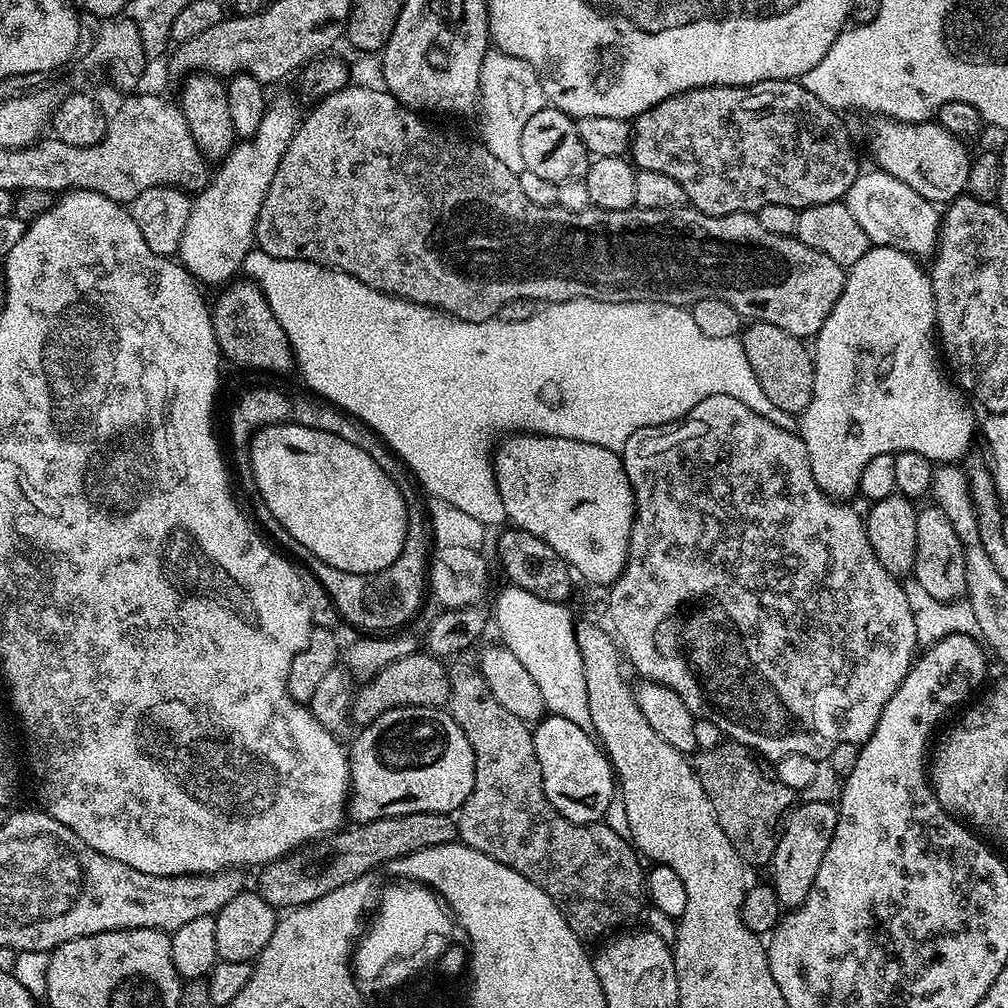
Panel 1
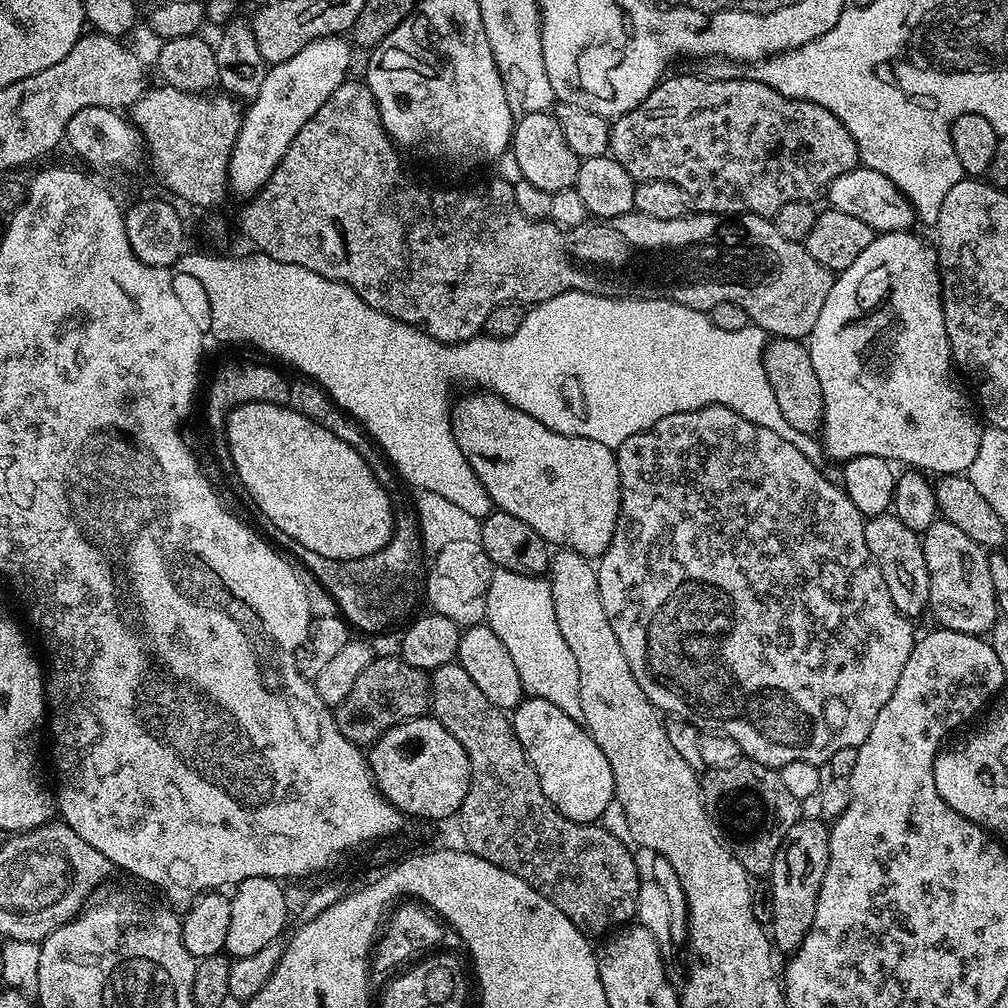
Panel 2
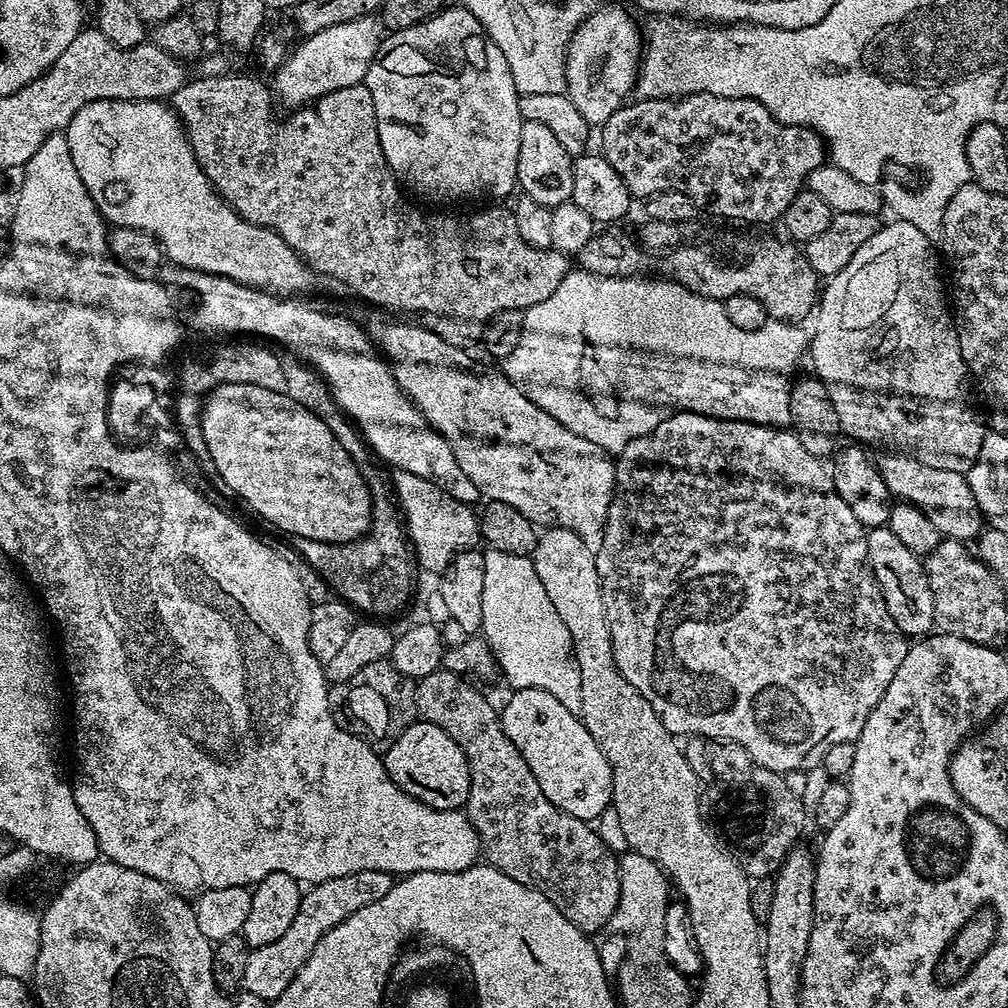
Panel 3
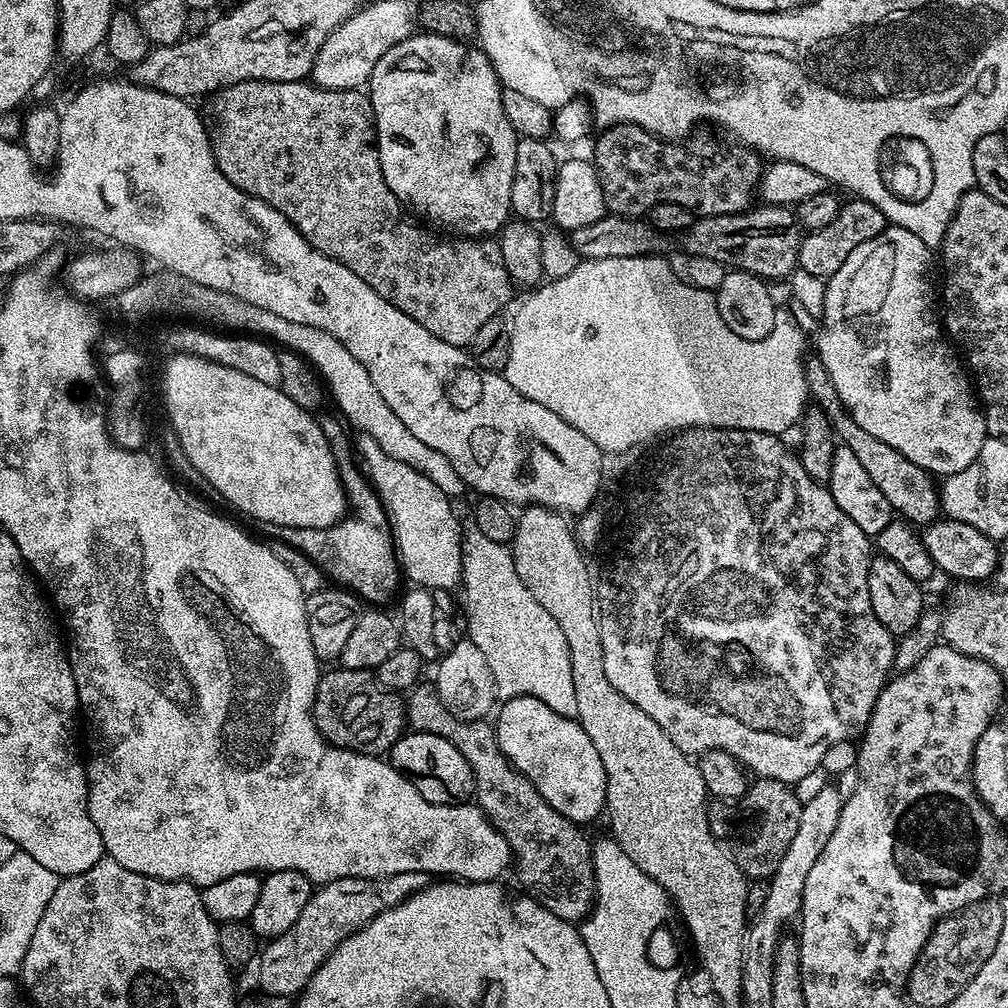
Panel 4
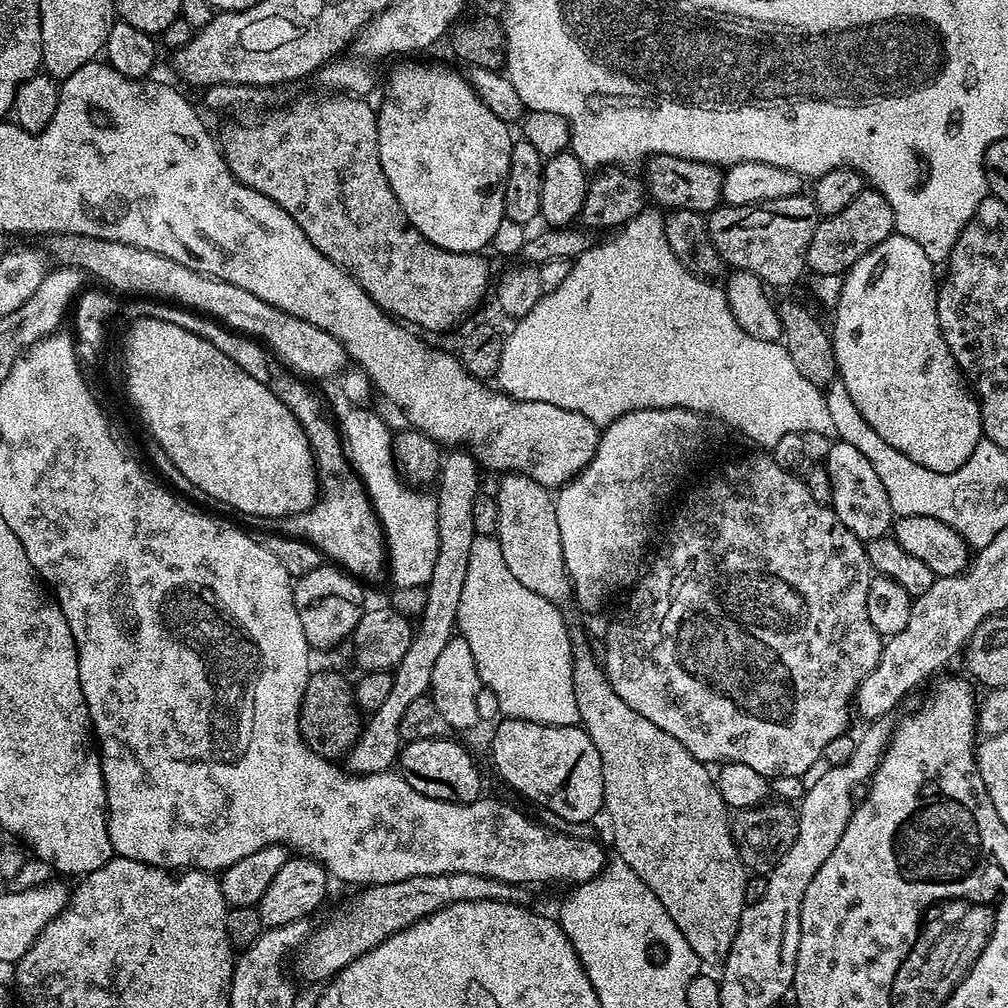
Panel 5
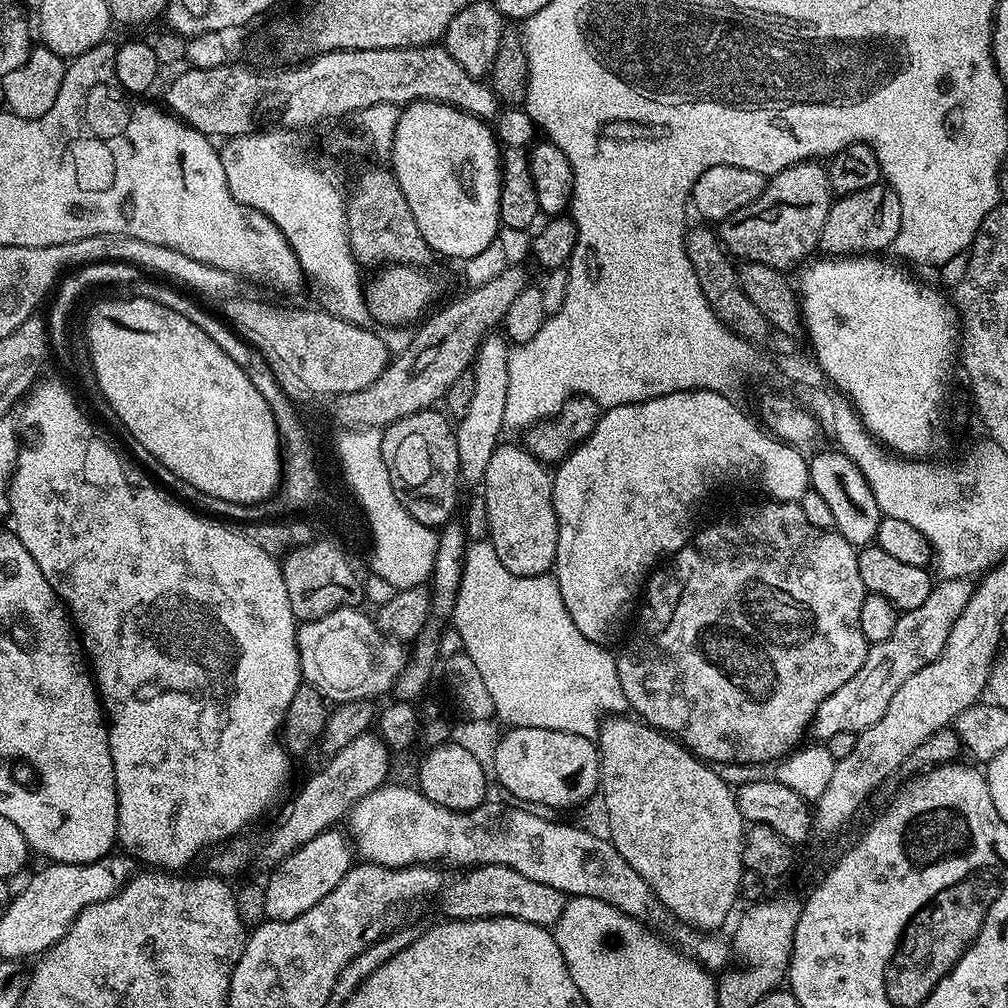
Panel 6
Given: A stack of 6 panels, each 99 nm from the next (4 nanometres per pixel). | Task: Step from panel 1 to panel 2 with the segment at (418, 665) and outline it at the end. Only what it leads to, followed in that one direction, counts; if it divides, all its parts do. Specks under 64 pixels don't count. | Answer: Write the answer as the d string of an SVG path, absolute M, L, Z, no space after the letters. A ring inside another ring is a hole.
M377 655L362 670L358 682L354 682L354 690L345 698L343 704L335 709L338 730L350 742L361 746L371 746L388 728L413 720L419 716L429 715L432 703L432 681L429 673L420 668L410 666L410 662L400 659L399 655Z

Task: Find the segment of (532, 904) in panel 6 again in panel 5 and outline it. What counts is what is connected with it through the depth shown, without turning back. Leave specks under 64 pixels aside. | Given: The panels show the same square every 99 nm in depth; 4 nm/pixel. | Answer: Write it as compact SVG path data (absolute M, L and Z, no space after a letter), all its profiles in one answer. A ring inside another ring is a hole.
M447 872L446 874L426 874L406 878L402 882L390 882L389 884L374 884L363 889L364 892L357 900L352 900L345 906L344 912L336 912L332 920L328 920L320 929L315 929L314 934L309 935L302 947L295 953L295 975L301 976L304 982L327 982L336 976L349 964L354 962L362 954L366 954L374 946L378 946L386 938L390 938L398 930L409 928L414 922L434 914L451 904L458 902L482 902L483 900L507 900L520 902L525 898L525 889L519 884L503 884L500 880L486 878L482 874L462 874L461 872Z

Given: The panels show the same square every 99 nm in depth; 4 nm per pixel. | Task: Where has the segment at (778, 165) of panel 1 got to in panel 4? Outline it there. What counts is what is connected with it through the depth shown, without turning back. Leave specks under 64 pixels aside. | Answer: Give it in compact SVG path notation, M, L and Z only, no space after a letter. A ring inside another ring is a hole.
M614 124L599 134L601 136L596 140L594 163L596 173L600 175L604 202L609 213L644 218L660 203L677 203L695 213L697 217L721 216L747 212L757 199L760 177L764 175L766 164L761 153L753 152L751 148L745 148L739 142L723 144L720 140L696 135L683 142L665 140L645 128L638 127L637 124Z

